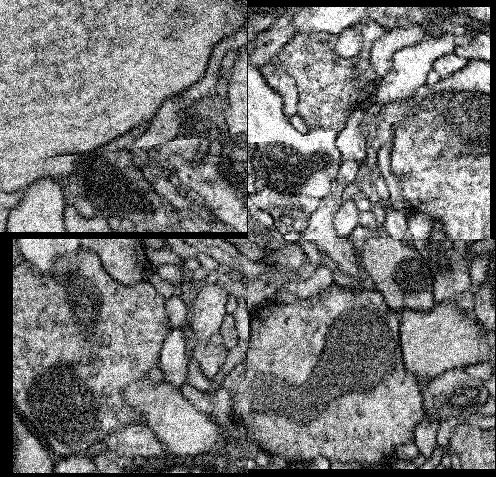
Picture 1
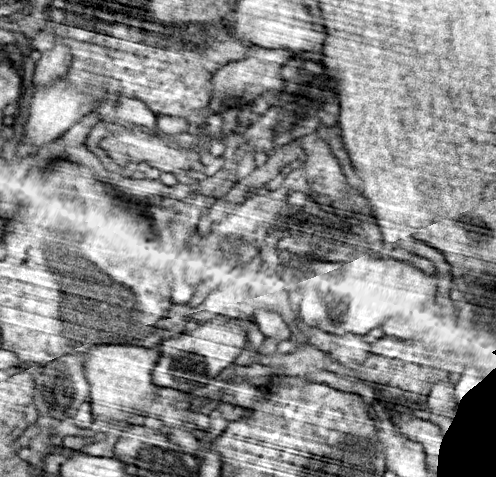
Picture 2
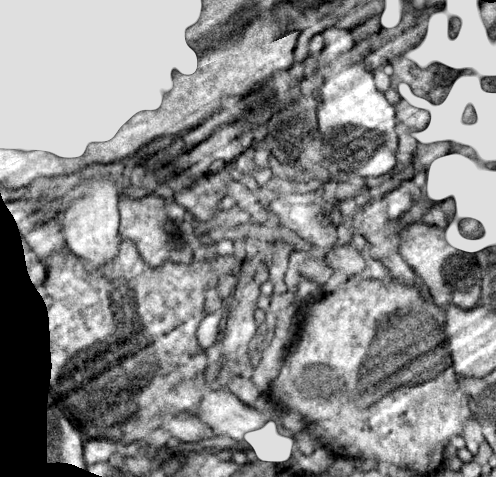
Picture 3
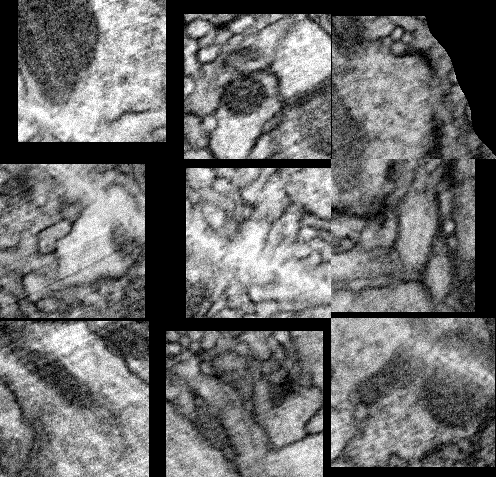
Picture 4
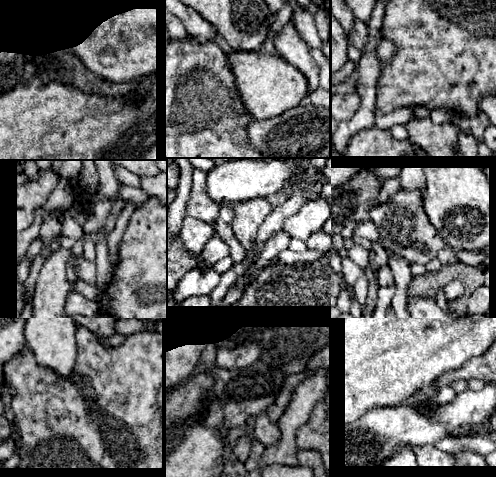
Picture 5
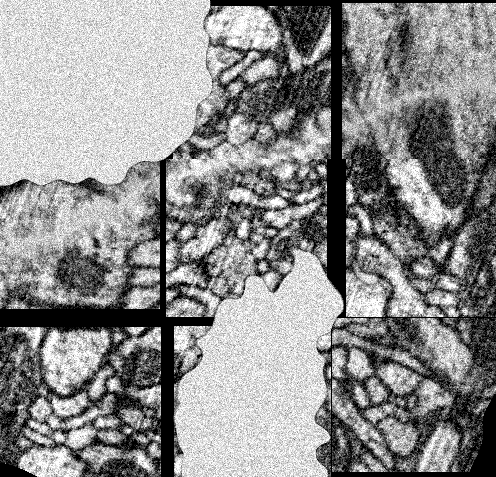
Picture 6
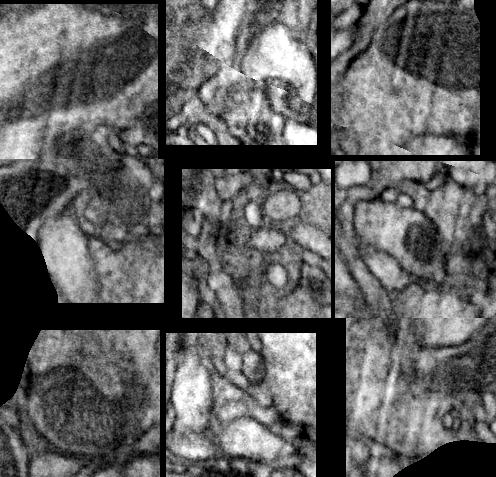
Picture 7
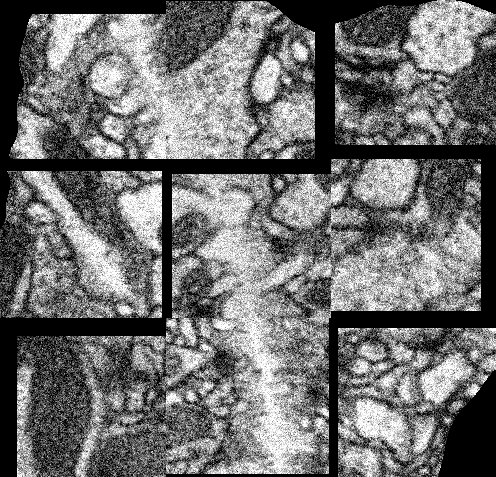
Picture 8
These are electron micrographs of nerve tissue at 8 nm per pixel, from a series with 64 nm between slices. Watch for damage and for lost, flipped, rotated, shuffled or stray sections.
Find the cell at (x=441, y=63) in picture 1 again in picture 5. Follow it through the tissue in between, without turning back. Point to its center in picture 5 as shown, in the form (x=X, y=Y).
(x=320, y=241)

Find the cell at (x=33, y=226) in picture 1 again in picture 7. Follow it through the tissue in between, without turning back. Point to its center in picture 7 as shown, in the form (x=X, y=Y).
(x=64, y=255)

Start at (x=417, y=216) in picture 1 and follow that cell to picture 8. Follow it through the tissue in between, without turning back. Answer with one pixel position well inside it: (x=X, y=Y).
(x=297, y=114)

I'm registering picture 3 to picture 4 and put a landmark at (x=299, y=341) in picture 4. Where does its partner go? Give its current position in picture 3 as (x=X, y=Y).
(x=212, y=262)

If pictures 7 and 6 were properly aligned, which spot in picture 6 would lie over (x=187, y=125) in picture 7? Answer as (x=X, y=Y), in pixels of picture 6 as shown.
(x=315, y=183)

